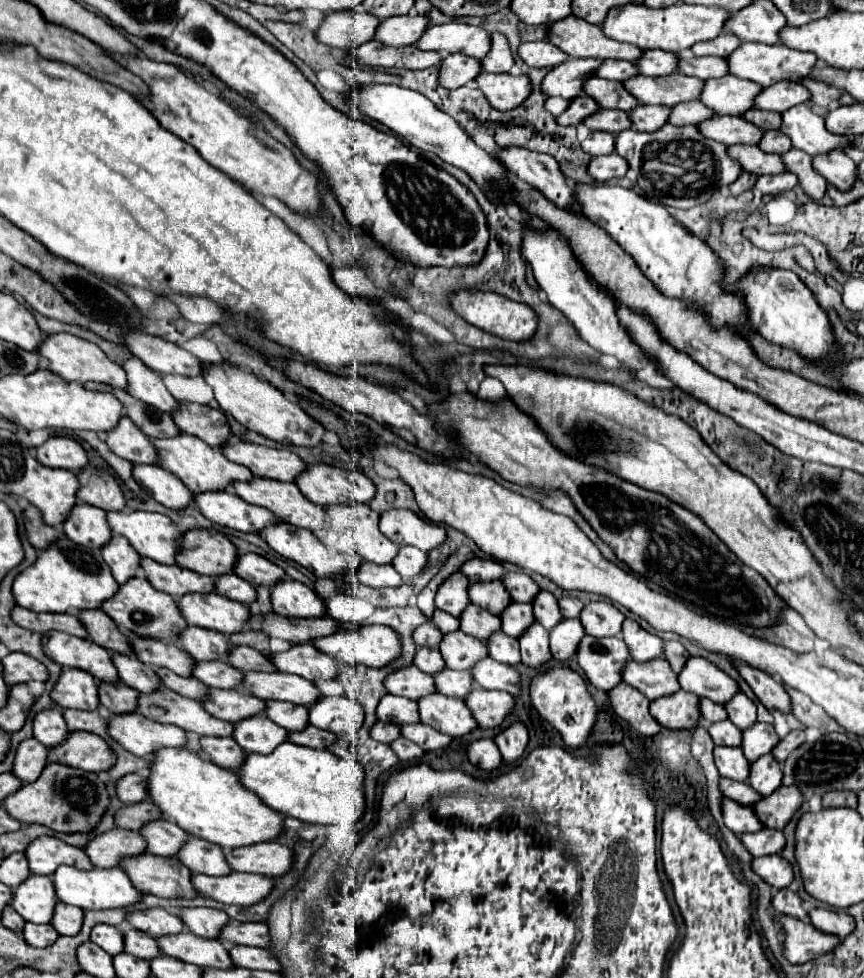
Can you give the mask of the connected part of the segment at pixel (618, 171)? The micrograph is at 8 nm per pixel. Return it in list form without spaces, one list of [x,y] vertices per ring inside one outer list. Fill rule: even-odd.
[[[612,153],[606,157],[594,157],[588,169],[588,173],[600,183],[610,181],[610,179],[620,179],[626,175],[626,171],[628,171],[628,161],[620,157],[618,153]]]

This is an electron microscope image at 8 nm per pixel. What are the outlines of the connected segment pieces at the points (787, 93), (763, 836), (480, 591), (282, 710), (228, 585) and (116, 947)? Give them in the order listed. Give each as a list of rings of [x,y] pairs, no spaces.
[[[780,81],[778,85],[766,87],[762,91],[762,97],[758,97],[758,109],[768,109],[768,111],[778,111],[784,113],[790,107],[802,105],[810,101],[810,91],[794,81]]]
[[[762,829],[762,833],[746,833],[746,835],[740,835],[740,839],[754,857],[778,855],[786,845],[784,833],[778,829]]]
[[[488,581],[482,585],[472,583],[470,599],[474,605],[478,605],[478,607],[494,613],[494,615],[500,615],[512,603],[508,589],[500,581]]]
[[[268,701],[266,705],[266,717],[288,731],[304,731],[310,725],[306,707],[290,705],[286,701]]]
[[[230,573],[230,575],[222,575],[216,579],[216,593],[218,595],[224,595],[228,599],[234,599],[234,601],[240,601],[240,603],[254,603],[258,593],[256,593],[256,587],[250,585],[248,581],[244,581],[242,577],[238,577],[236,573]]]
[[[96,925],[90,933],[90,941],[96,943],[98,947],[102,947],[112,957],[124,951],[124,937],[112,925]]]

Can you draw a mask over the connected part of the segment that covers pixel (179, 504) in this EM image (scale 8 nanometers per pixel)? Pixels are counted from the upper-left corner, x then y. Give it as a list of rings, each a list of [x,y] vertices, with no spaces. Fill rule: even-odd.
[[[134,465],[134,479],[168,509],[186,509],[194,503],[194,493],[190,493],[178,477],[158,465]]]

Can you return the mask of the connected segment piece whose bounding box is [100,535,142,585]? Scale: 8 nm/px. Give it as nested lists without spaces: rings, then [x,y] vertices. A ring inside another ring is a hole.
[[[114,535],[112,541],[106,547],[102,547],[100,553],[104,561],[110,565],[114,579],[122,585],[136,575],[142,559],[140,553],[124,537],[118,537],[118,535]]]

